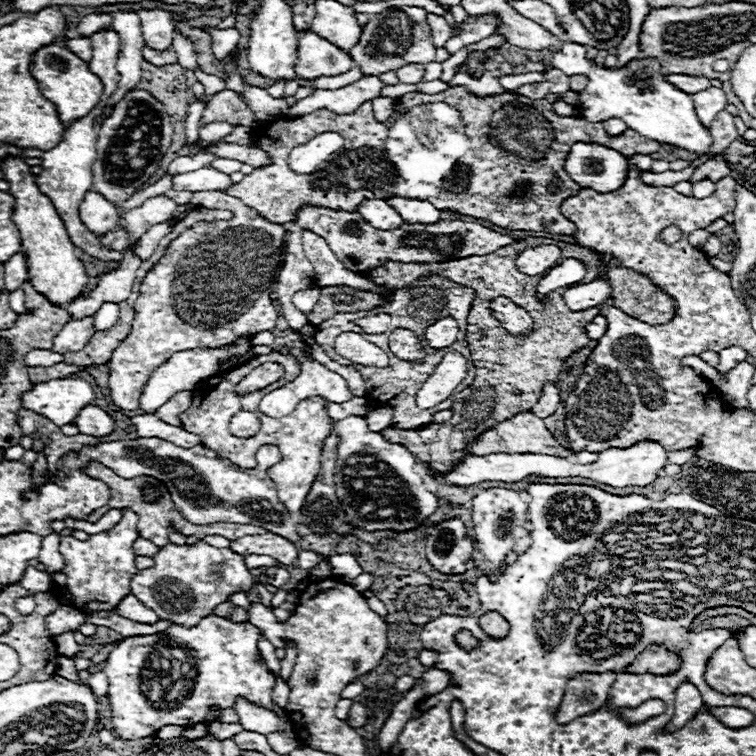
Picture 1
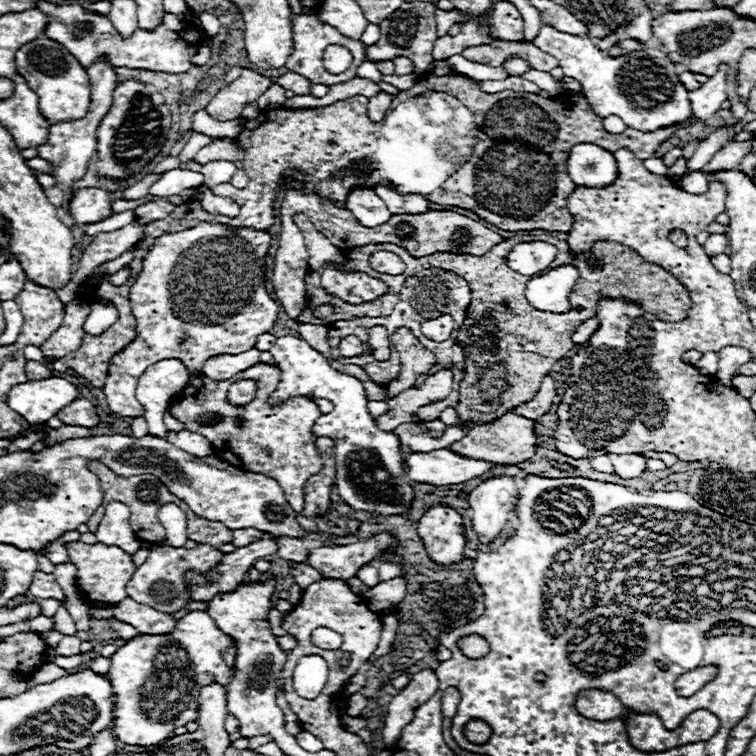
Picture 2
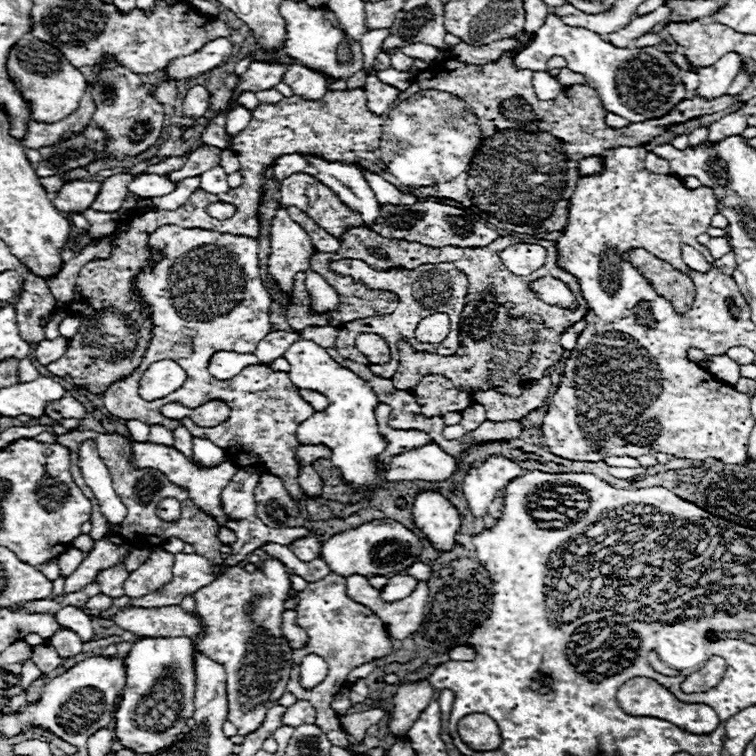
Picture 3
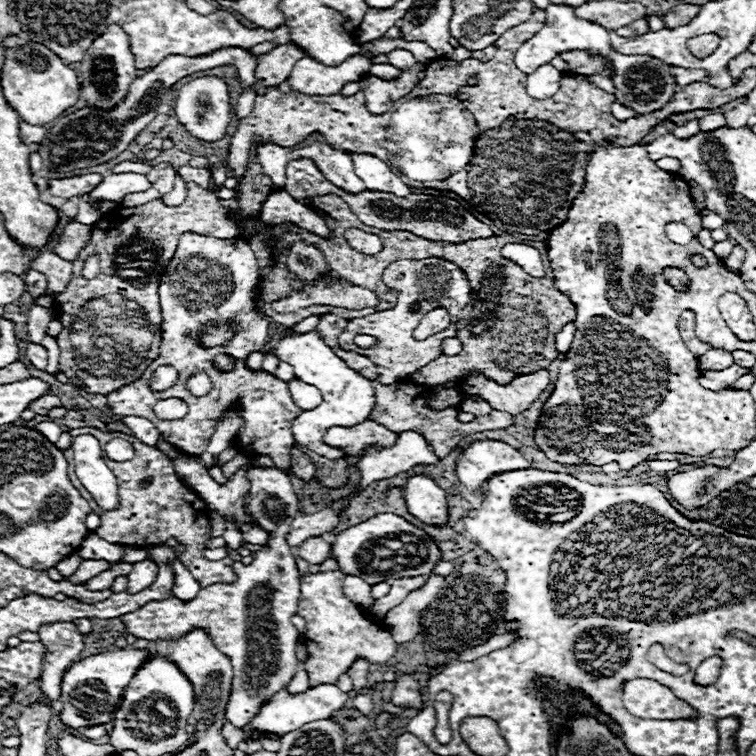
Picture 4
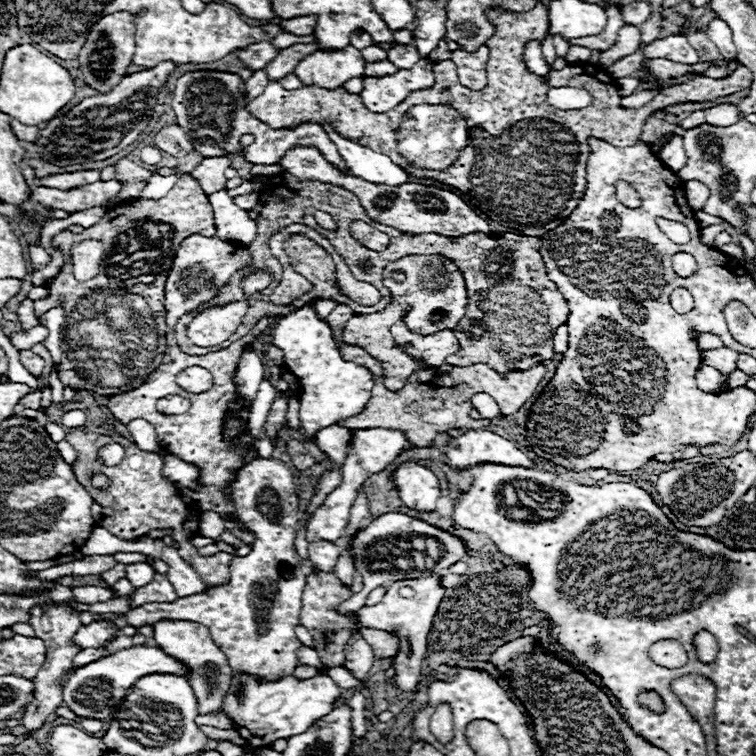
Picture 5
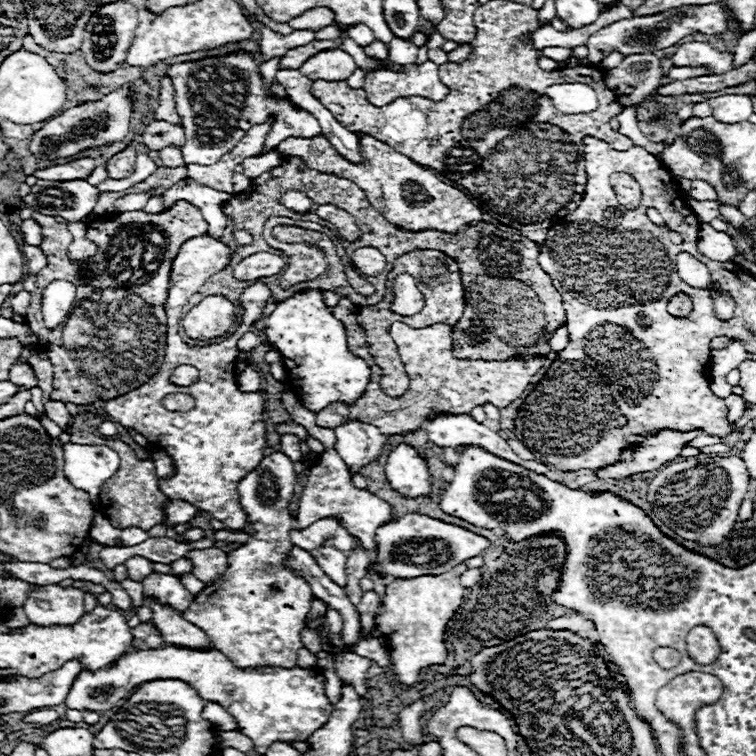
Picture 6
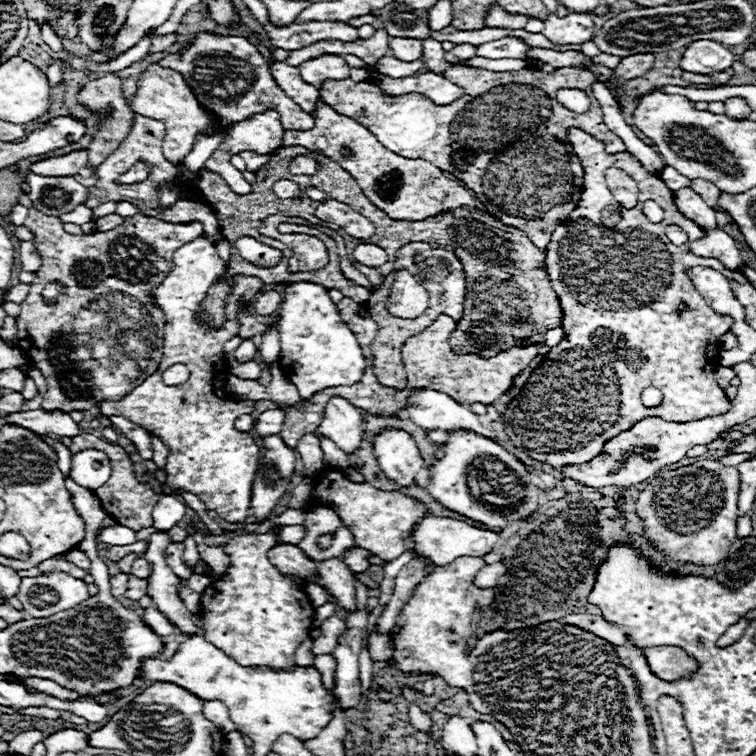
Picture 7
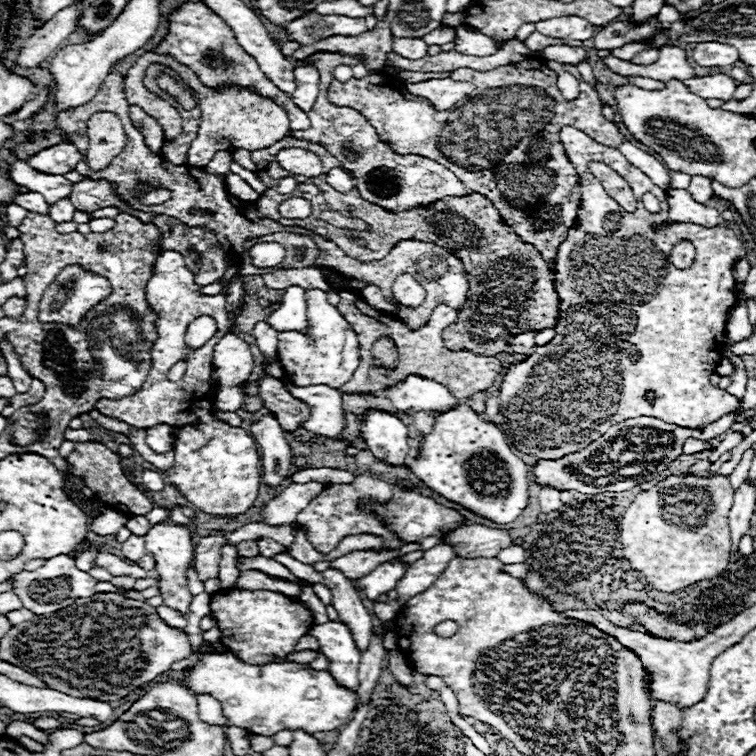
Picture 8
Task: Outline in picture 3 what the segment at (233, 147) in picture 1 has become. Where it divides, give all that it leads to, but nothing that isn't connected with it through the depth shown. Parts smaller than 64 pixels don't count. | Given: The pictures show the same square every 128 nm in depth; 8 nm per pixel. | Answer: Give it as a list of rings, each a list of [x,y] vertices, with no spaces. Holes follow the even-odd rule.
[[[202,146],[198,150],[191,153],[191,157],[187,160],[186,164],[180,170],[172,171],[166,175],[173,182],[178,182],[182,178],[200,176],[202,172],[214,168],[220,164],[220,148],[214,146]]]

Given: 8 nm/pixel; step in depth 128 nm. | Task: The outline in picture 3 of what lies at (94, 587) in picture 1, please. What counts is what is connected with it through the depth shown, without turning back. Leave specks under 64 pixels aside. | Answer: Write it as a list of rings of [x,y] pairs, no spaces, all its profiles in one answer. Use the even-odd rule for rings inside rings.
[[[118,564],[114,568],[108,568],[108,570],[102,570],[98,576],[96,576],[96,582],[100,582],[100,590],[102,594],[110,596],[110,598],[118,598],[118,596],[124,596],[124,580],[126,580],[128,572],[124,568],[124,564]]]

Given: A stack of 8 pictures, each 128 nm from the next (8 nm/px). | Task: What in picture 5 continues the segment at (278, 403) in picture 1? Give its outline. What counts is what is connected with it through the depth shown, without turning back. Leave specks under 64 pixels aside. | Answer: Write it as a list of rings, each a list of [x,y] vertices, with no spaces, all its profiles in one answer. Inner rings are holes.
[[[304,304],[290,314],[284,314],[276,320],[272,330],[272,344],[276,344],[284,352],[284,366],[296,376],[300,388],[300,432],[314,440],[314,432],[318,428],[326,428],[326,424],[336,424],[346,416],[358,414],[366,402],[370,400],[374,376],[366,366],[356,362],[348,362],[342,358],[338,350],[338,342],[334,340],[334,330],[320,318],[314,304]]]

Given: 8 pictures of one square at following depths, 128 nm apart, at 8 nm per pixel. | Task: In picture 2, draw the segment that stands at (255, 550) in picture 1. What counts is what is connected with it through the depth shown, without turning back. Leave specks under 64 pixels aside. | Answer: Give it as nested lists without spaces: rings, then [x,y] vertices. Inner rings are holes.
[[[254,528],[234,530],[234,532],[232,532],[232,544],[234,544],[236,548],[240,548],[240,546],[250,544],[250,542],[252,542],[252,540],[256,540],[258,536],[260,536],[260,532],[258,532],[258,530],[254,530]],[[278,538],[278,556],[284,560],[306,562],[308,560],[308,548],[304,548],[302,538]]]

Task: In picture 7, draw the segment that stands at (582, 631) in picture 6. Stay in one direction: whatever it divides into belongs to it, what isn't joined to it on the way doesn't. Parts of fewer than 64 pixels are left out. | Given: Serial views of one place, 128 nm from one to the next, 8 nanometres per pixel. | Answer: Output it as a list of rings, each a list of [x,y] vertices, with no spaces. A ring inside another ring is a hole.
[[[580,612],[580,614],[568,614],[560,620],[562,624],[574,624],[578,628],[584,628],[616,646],[626,646],[626,632],[610,622],[606,622],[602,616],[594,616],[594,614],[586,614],[586,612]]]

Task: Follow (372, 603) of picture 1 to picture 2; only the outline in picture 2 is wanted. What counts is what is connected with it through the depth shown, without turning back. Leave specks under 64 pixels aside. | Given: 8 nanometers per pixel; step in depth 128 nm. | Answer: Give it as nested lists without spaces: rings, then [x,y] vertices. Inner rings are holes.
[[[392,614],[382,616],[382,638],[380,638],[380,646],[378,646],[376,652],[370,656],[368,664],[372,664],[376,658],[384,656],[384,654],[390,650],[390,646],[392,646],[392,642],[394,642],[394,636],[396,636],[396,628],[398,628],[398,622],[394,620]]]

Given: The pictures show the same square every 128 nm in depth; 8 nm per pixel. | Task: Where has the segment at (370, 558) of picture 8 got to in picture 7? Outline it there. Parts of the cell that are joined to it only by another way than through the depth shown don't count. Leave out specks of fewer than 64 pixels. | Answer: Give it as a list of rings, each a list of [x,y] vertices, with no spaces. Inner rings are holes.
[[[354,546],[344,558],[342,558],[342,562],[348,566],[348,570],[350,572],[354,572],[354,574],[362,574],[362,572],[366,572],[368,568],[370,568],[370,552],[368,550],[364,550],[364,548],[360,548],[360,546]]]

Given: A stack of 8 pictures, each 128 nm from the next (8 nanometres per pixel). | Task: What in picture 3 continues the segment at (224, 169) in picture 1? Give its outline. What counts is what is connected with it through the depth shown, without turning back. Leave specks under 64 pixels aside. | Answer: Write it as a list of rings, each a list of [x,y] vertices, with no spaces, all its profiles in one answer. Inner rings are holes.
[[[214,166],[214,168],[210,168],[210,170],[200,174],[200,188],[210,192],[210,194],[212,192],[214,194],[224,194],[224,192],[230,190],[226,178],[228,178],[228,174],[224,172],[224,168],[222,166]]]

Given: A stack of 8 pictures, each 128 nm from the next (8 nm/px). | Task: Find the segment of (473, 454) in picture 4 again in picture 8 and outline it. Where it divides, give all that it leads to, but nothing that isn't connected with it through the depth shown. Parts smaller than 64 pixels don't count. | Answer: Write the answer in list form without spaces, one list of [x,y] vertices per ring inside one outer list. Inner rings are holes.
[[[416,374],[406,376],[402,382],[394,386],[388,386],[386,390],[382,390],[382,396],[392,400],[392,404],[398,410],[416,408],[428,412],[428,410],[446,410],[458,404],[458,400],[446,386]]]

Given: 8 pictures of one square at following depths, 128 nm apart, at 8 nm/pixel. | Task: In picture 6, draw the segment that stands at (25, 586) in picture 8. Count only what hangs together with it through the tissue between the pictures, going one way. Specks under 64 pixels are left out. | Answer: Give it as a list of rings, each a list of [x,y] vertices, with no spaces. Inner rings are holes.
[[[60,584],[34,586],[28,592],[28,598],[26,598],[22,608],[24,608],[24,612],[26,612],[26,616],[32,624],[42,624],[42,626],[48,626],[48,624],[74,624],[84,612],[84,592],[80,588],[74,588],[74,586],[62,588]]]

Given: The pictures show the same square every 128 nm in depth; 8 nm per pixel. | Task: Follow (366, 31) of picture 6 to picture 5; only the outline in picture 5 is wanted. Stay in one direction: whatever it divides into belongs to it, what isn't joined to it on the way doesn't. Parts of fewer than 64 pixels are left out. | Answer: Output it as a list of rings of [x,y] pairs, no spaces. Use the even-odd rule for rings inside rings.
[[[356,30],[354,34],[352,34],[352,46],[354,48],[358,48],[358,50],[362,50],[362,48],[366,48],[366,46],[370,46],[374,40],[372,40],[372,36],[368,34],[368,32],[364,32],[364,30]]]

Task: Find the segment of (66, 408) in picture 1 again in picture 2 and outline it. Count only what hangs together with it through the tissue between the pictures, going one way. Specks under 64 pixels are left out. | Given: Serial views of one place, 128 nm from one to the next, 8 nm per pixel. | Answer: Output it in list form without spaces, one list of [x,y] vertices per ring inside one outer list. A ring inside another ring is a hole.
[[[44,378],[44,380],[28,380],[24,384],[16,384],[8,396],[6,404],[20,416],[24,416],[30,424],[48,422],[60,408],[70,404],[80,396],[78,388],[64,378]]]

